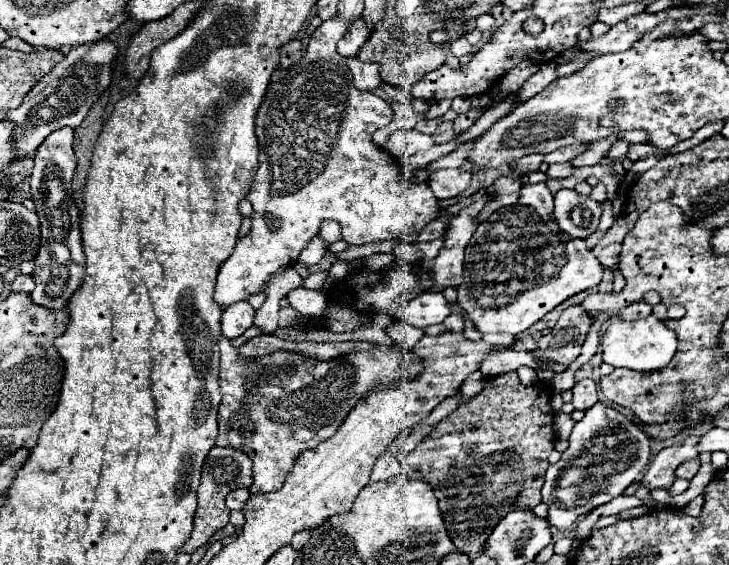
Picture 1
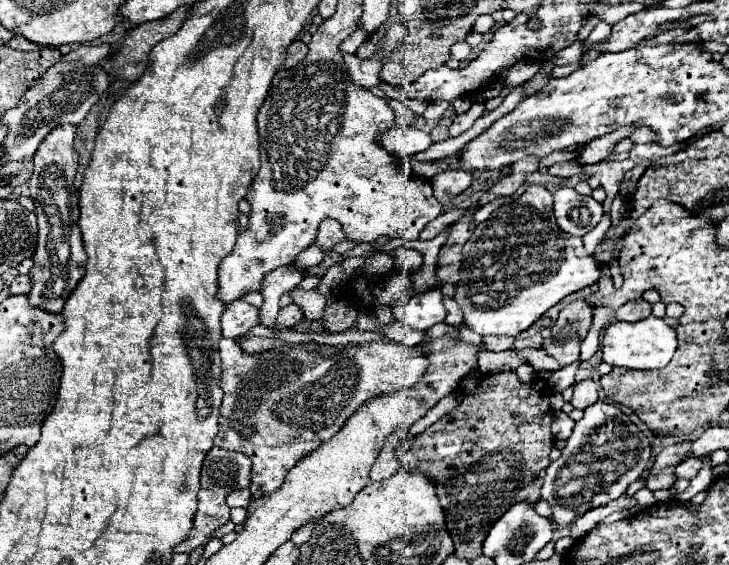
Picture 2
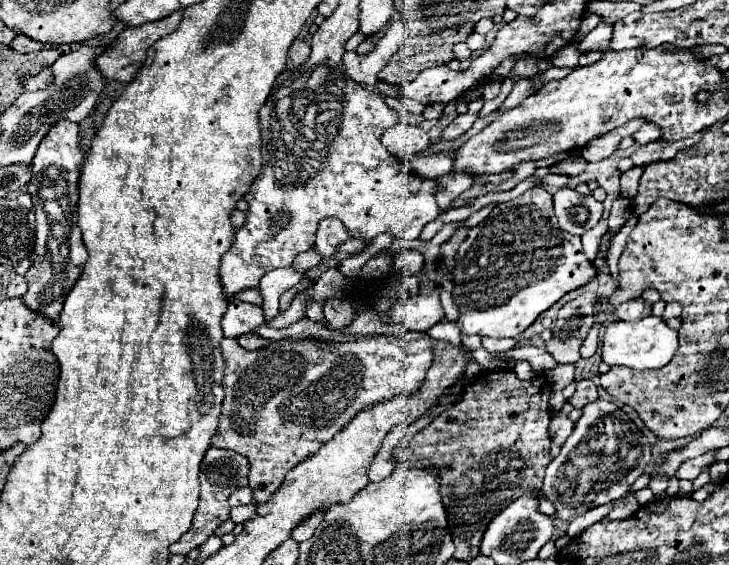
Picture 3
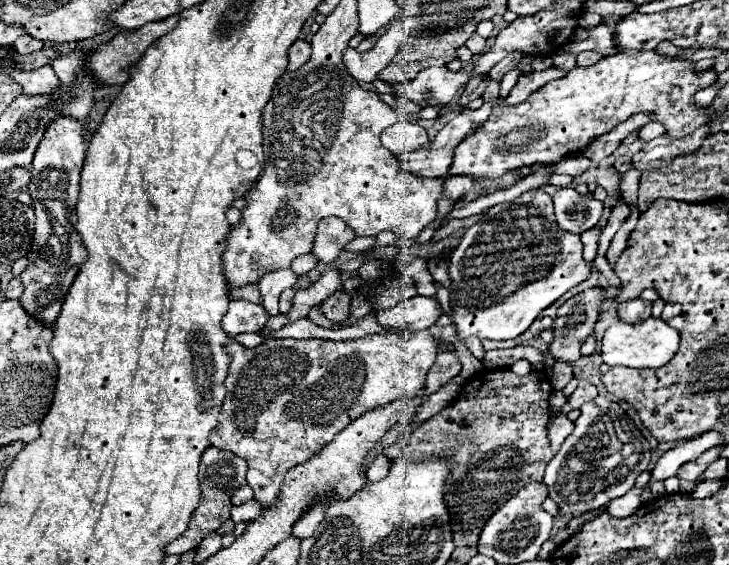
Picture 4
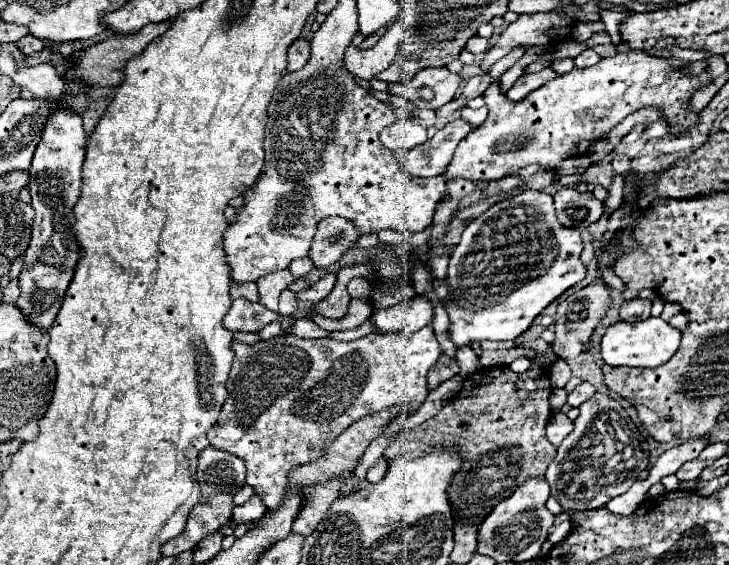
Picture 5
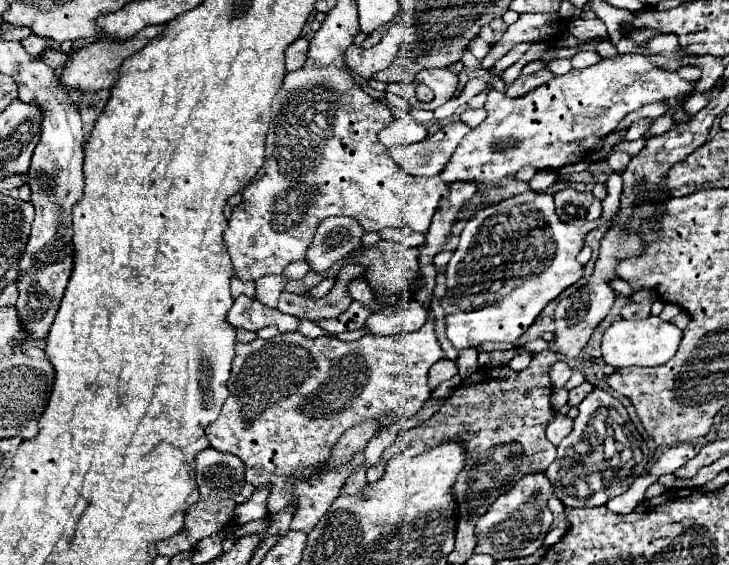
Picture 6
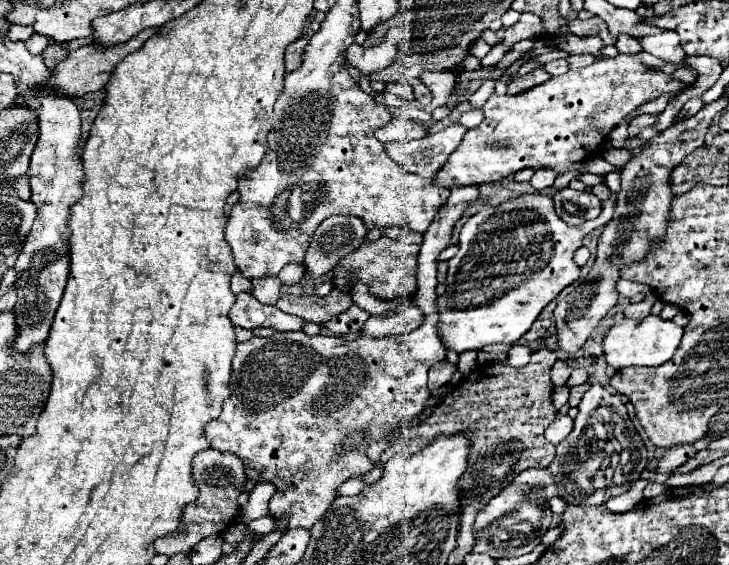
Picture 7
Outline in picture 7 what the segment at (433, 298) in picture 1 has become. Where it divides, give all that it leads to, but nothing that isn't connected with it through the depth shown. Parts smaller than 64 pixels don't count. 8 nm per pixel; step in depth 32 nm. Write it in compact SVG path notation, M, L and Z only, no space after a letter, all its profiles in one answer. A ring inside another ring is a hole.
M404 302L400 304L400 308L396 308L396 312L384 312L384 316L370 316L362 328L362 334L374 338L406 334L416 330L422 324L422 320L424 320L424 312L420 312L416 304Z

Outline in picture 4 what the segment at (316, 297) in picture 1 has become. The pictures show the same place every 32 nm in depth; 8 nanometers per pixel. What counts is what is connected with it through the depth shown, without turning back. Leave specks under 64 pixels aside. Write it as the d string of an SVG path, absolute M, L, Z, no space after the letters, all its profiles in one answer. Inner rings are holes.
M312 306L310 312L308 312L308 318L310 318L312 322L316 322L318 326L324 326L324 328L336 328L336 326L332 326L332 322L320 312L320 306Z

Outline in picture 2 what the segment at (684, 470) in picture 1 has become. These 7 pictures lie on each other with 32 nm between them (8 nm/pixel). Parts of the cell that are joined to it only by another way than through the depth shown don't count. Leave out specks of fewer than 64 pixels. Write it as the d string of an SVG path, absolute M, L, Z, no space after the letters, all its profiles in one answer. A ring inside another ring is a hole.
M688 458L688 460L684 460L682 464L678 464L678 466L676 466L676 478L692 480L692 478L698 474L698 470L700 470L702 462L704 462L702 458Z

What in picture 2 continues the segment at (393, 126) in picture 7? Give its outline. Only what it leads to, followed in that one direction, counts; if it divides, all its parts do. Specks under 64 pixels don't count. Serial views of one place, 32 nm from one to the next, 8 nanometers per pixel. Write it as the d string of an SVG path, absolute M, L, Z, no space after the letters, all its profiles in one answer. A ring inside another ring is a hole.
M414 126L394 128L384 136L384 142L382 142L382 146L397 159L413 156L428 149L431 144L432 138L426 132L416 130Z

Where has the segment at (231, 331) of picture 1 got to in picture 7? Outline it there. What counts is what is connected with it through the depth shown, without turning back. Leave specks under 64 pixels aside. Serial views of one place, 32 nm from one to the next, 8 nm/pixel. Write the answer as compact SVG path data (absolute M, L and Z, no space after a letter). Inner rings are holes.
M238 294L236 302L230 310L230 316L234 326L240 328L262 328L262 326L272 326L278 332L286 332L286 330L302 330L304 320L284 314L282 310L278 310L276 306L266 306L262 302L258 302L252 294Z

